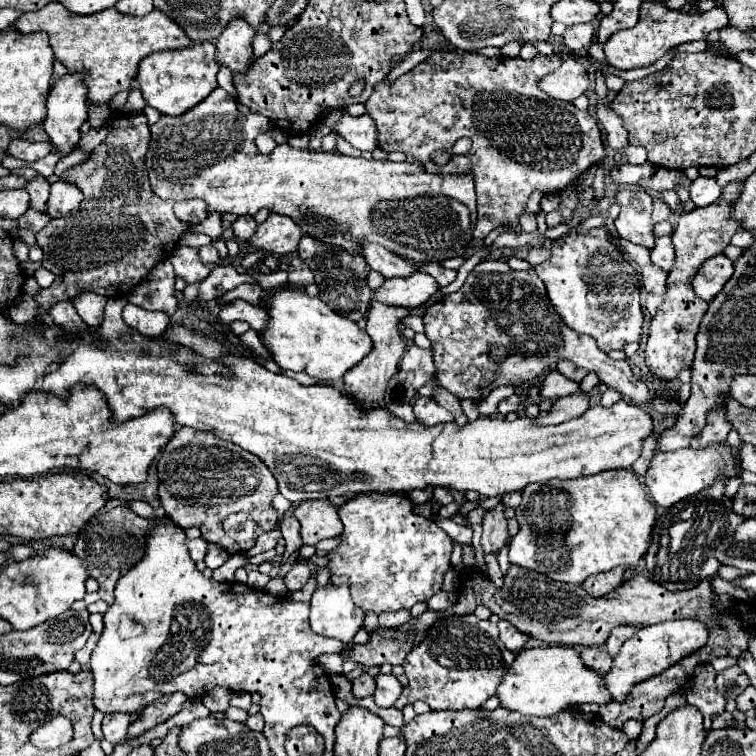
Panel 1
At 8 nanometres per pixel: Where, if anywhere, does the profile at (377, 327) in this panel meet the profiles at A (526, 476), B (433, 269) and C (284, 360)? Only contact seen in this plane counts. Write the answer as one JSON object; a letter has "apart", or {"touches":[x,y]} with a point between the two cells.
{"A":{"touches":[355,401]},"B":"apart","C":{"touches":[362,358]}}

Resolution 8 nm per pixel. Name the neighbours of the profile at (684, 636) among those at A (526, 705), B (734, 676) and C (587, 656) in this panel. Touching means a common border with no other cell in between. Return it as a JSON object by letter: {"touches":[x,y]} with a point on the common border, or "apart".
{"A":{"touches":[606,688]},"B":"apart","C":{"touches":[609,668]}}

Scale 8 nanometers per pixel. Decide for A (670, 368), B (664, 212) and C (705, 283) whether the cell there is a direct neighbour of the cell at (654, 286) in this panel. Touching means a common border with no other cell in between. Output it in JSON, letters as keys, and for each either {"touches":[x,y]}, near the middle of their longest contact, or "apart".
{"A":{"touches":[665,284]},"B":"apart","C":"apart"}

